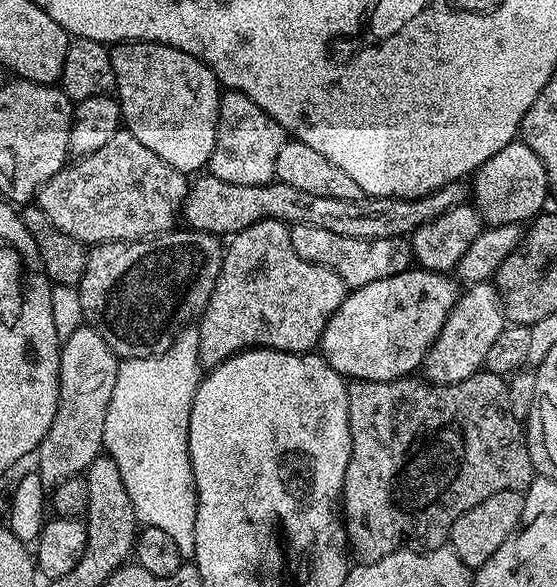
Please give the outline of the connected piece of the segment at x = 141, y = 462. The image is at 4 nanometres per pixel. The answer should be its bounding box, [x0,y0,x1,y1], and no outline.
[102,323,202,561]

